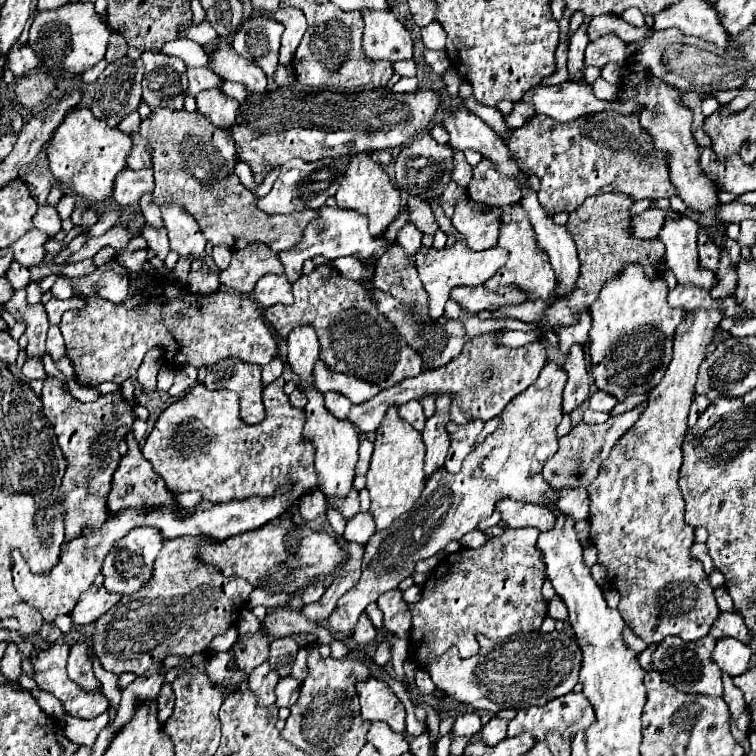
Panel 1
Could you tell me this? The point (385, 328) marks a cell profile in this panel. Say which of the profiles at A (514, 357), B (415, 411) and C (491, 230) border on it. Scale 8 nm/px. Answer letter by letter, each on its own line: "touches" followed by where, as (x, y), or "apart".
A: touches (404, 379)
B: apart
C: apart

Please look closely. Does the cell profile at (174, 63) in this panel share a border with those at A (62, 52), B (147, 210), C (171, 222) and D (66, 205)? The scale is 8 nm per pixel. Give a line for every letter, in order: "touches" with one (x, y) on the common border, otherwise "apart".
A: apart
B: apart
C: apart
D: apart

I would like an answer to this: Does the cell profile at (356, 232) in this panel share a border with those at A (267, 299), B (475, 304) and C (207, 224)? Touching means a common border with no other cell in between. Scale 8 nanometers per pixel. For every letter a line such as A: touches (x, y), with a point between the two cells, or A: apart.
A: touches (286, 277)
B: apart
C: touches (302, 235)

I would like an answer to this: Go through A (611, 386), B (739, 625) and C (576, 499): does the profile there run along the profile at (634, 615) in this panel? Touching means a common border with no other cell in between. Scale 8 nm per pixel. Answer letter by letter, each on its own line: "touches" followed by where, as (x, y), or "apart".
A: touches (673, 339)
B: touches (713, 623)
C: touches (589, 503)

